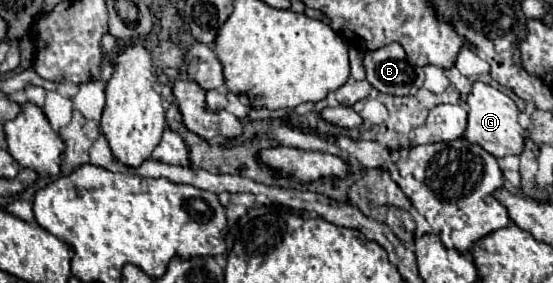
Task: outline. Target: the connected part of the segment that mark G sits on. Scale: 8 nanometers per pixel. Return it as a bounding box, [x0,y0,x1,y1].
[464,82,524,158]

